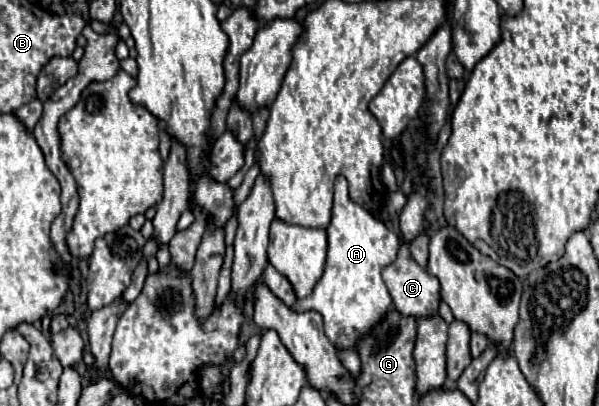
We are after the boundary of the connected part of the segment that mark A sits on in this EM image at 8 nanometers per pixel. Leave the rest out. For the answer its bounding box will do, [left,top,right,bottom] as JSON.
[291,177,399,349]

